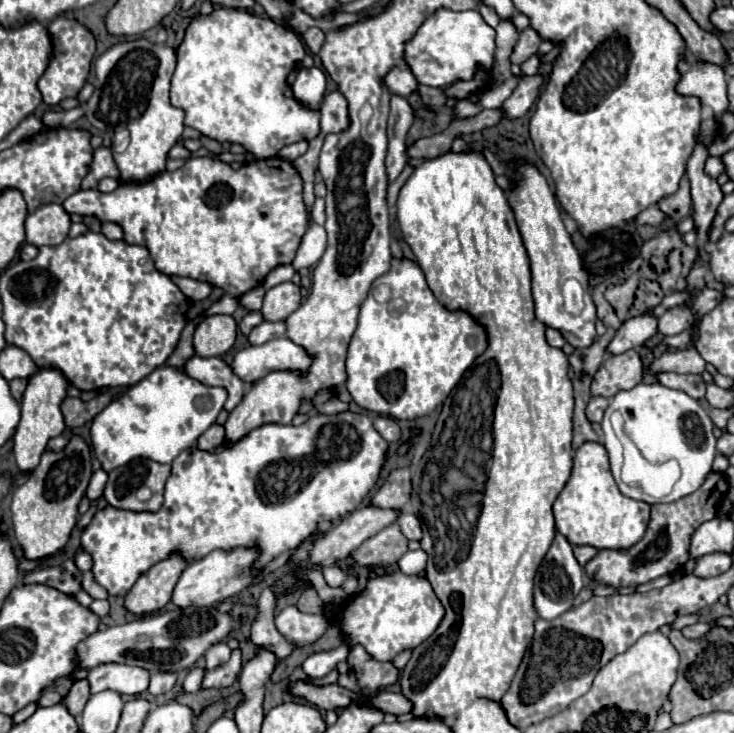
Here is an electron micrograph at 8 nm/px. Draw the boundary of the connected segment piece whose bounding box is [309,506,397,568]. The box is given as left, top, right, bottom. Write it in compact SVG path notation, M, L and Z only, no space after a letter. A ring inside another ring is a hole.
M363 506L351 512L315 542L309 564L321 568L339 564L343 556L349 556L357 546L361 546L361 542L365 542L385 526L393 524L395 520L397 520L397 510Z

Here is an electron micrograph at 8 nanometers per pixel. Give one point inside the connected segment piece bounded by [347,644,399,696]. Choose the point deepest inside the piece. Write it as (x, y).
(371, 674)

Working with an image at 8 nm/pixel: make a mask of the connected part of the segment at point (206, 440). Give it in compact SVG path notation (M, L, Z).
M215 422L215 424L211 424L211 428L207 428L207 430L199 436L197 446L199 446L201 450L215 450L223 440L225 440L225 428Z

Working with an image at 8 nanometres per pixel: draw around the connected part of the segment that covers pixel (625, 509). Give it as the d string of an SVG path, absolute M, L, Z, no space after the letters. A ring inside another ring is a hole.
M587 442L575 450L573 474L553 504L555 526L571 542L579 546L595 546L597 550L629 548L639 542L649 522L649 506L623 496L613 480L609 456L603 444Z

